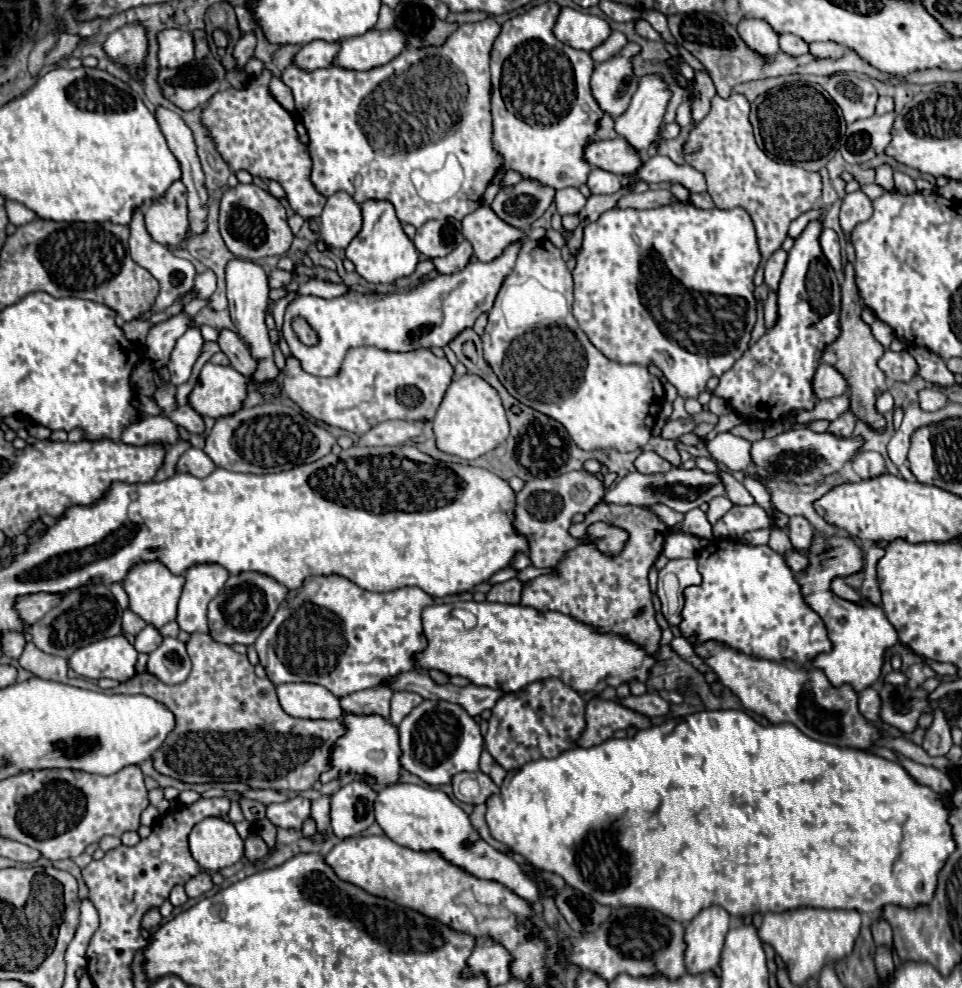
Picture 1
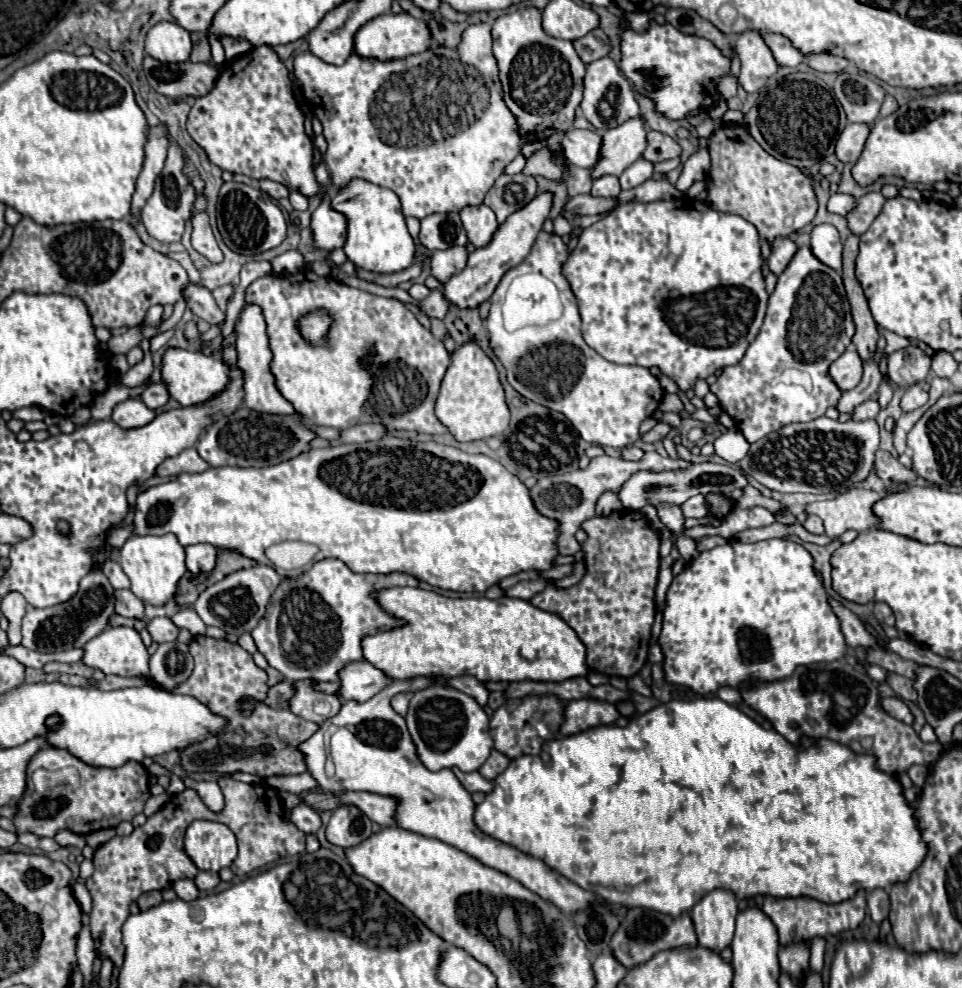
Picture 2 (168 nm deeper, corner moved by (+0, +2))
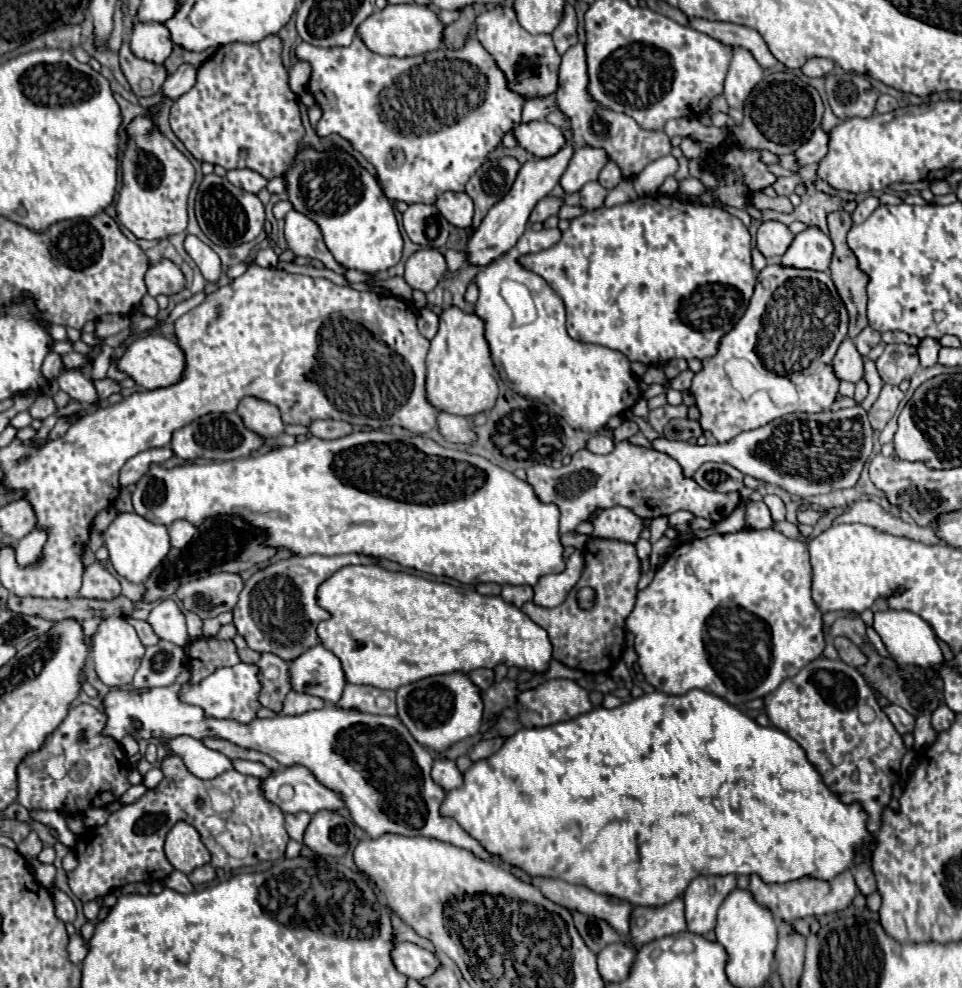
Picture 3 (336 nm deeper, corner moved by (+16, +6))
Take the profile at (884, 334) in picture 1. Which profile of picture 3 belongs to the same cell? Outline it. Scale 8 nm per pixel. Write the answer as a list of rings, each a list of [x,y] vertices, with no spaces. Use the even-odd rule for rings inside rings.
[[[866,327],[866,329],[854,339],[854,343],[856,343],[856,347],[858,347],[858,351],[860,351],[862,355],[868,355],[870,349],[880,343],[880,333],[874,331],[872,327]]]

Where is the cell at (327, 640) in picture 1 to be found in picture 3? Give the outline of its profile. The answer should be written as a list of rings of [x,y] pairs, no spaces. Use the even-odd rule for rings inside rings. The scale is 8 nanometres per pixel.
[[[294,555],[290,559],[282,559],[278,563],[268,565],[266,569],[256,571],[240,593],[240,599],[234,607],[234,625],[238,633],[246,639],[248,647],[254,651],[268,651],[284,661],[290,661],[320,643],[316,635],[316,625],[330,615],[318,607],[316,589],[322,581],[326,581],[334,571],[344,565],[366,565],[376,563],[366,555]]]

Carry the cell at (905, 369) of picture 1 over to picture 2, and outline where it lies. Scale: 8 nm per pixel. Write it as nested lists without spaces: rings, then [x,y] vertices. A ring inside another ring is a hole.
[[[910,345],[906,349],[900,349],[888,357],[888,377],[898,387],[910,387],[918,381],[924,381],[930,371],[930,357]]]

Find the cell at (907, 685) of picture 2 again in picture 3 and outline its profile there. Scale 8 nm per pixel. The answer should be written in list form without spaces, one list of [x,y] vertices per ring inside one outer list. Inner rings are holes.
[[[836,637],[834,639],[834,647],[836,647],[840,659],[844,663],[848,663],[850,667],[860,667],[866,661],[866,657],[860,653],[860,649],[846,637]]]

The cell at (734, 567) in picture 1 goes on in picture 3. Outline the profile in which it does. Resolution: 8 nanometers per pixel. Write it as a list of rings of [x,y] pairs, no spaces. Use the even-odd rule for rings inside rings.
[[[742,529],[742,531],[726,533],[726,535],[712,533],[704,539],[690,539],[684,543],[678,543],[674,547],[674,551],[666,557],[666,561],[656,569],[652,583],[646,589],[638,591],[634,609],[628,615],[628,619],[624,619],[626,631],[634,633],[634,649],[638,653],[638,665],[640,665],[646,681],[656,691],[664,691],[666,695],[684,695],[684,691],[702,689],[702,691],[718,695],[720,699],[724,699],[726,703],[730,703],[734,707],[744,707],[742,703],[748,703],[758,697],[766,697],[782,681],[796,675],[796,671],[806,667],[810,661],[814,661],[824,651],[822,613],[818,611],[818,607],[812,601],[810,581],[812,581],[812,565],[810,565],[808,547],[796,539],[788,539],[786,535],[782,535],[776,529],[764,529],[764,531]]]

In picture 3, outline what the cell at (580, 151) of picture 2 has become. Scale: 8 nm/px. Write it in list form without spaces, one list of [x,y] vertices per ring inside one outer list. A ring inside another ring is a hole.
[[[548,121],[518,123],[514,127],[514,137],[522,149],[536,157],[550,157],[564,145],[564,135],[558,127]]]

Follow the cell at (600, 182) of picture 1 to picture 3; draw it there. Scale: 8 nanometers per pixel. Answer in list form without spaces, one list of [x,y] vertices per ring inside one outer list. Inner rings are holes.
[[[590,181],[580,189],[580,207],[582,209],[600,209],[604,205],[608,191],[598,183],[598,181]]]

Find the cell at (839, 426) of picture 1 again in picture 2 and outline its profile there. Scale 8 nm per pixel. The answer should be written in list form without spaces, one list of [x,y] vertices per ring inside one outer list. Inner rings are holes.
[[[864,401],[862,405],[858,405],[858,407],[852,411],[852,419],[860,419],[860,421],[864,421],[864,419],[874,419],[874,417],[878,415],[878,411],[880,411],[878,401]]]

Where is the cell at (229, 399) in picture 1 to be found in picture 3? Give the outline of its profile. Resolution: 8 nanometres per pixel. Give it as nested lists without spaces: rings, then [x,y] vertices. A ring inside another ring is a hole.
[[[146,335],[146,337],[136,339],[124,351],[124,355],[120,359],[116,359],[116,367],[118,367],[118,371],[130,375],[136,381],[136,385],[140,385],[144,389],[158,389],[158,387],[166,387],[166,385],[180,381],[182,371],[184,371],[184,353],[174,341],[170,341],[162,335]]]

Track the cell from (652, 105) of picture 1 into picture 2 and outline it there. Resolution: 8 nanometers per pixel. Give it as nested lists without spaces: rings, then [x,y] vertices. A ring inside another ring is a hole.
[[[634,117],[624,121],[620,127],[602,133],[602,153],[598,165],[592,169],[592,177],[620,175],[628,165],[642,157],[648,141],[646,119]]]

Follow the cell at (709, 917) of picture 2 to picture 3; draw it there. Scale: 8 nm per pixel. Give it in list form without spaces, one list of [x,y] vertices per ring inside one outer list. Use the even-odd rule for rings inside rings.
[[[736,875],[696,877],[684,893],[688,931],[696,935],[706,935],[712,931],[716,927],[718,905],[732,889],[736,889]]]

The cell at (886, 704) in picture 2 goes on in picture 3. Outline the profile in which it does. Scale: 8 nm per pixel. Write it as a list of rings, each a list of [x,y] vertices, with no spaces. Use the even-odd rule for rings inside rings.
[[[888,705],[886,709],[884,709],[884,713],[888,715],[888,719],[892,721],[892,725],[896,727],[896,731],[900,733],[900,735],[906,735],[906,733],[912,733],[914,731],[914,717],[910,715],[910,713],[906,713],[902,707],[898,707],[898,705]]]

